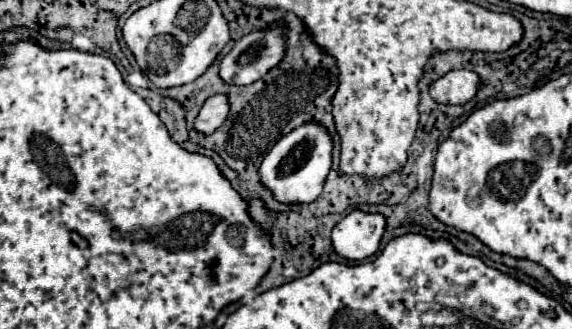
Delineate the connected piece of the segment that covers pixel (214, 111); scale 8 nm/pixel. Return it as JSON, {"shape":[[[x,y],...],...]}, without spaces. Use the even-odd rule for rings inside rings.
{"shape":[[[213,95],[213,97],[209,97],[203,103],[199,115],[195,117],[195,123],[193,123],[195,131],[199,131],[203,135],[211,135],[225,121],[227,111],[229,111],[229,103],[227,103],[225,95]]]}

